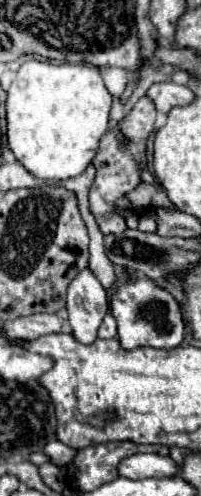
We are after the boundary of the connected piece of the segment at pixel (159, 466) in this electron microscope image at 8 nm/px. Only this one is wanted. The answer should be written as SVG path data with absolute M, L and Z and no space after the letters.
M134 454L124 458L118 464L118 474L124 478L140 480L148 476L156 478L168 478L168 476L178 476L180 468L170 456L160 456L160 454Z

